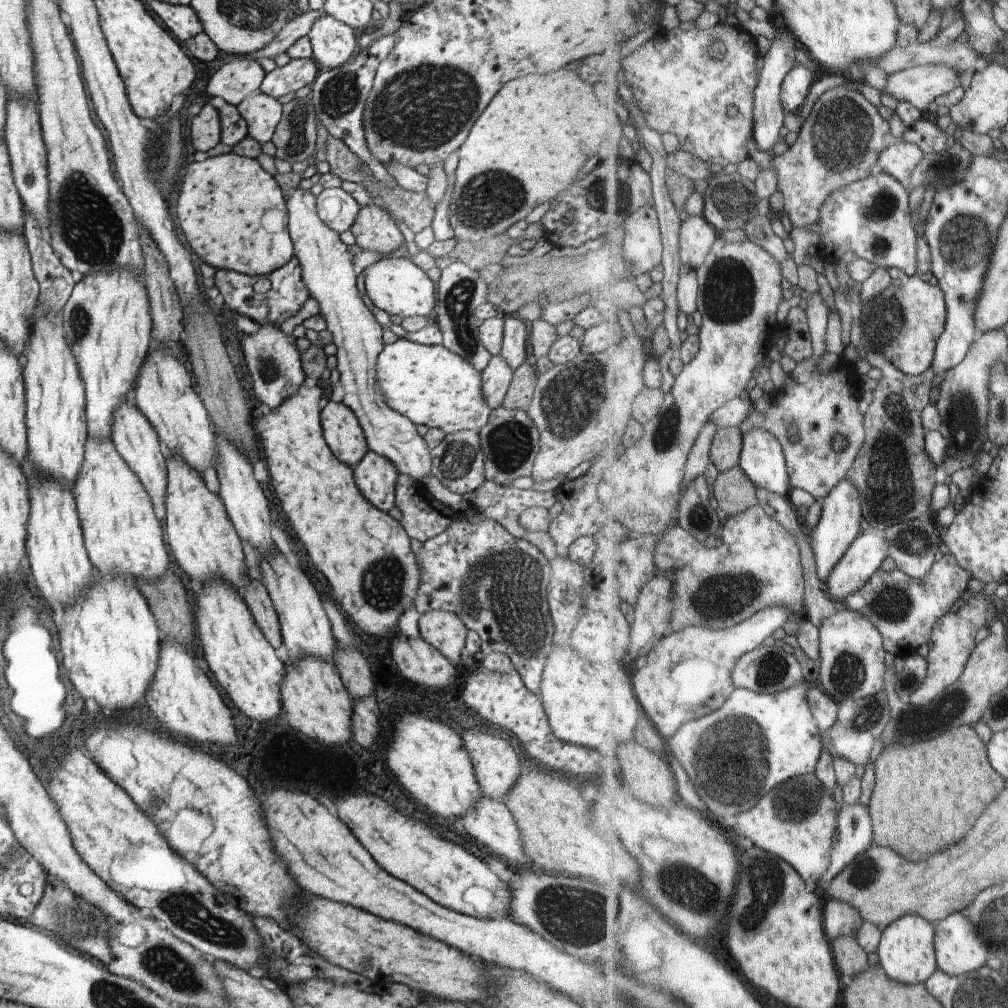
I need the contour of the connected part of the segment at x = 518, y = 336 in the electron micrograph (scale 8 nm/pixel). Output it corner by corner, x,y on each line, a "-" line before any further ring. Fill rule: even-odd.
511,317
505,321
503,342
499,356
516,371
526,360
526,336
529,324

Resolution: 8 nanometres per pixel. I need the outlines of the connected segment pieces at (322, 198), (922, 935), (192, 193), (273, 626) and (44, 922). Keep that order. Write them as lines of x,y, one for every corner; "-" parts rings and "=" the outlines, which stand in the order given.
341,187
325,188
315,197
315,205
320,220
338,234
352,228
360,205
=
909,915
897,920
884,931
878,953
882,965
893,979
906,985
916,985
927,983
939,972
941,967
937,956
938,924
921,915
=
231,151
201,162
194,161
186,168
178,196
178,226
184,231
186,242
206,264
262,276
282,268
294,258
282,189
257,159
=
253,576
244,586
242,596
256,620
258,628
272,648
278,650
283,643
279,620
263,582
=
48,876
46,878
46,888
44,894
40,898
40,902
34,908
30,922
38,928
44,928
48,932
54,932
55,938
64,944
82,952
82,954
90,954
93,959
100,961
106,967
112,962
112,950
110,950
110,940
108,940
108,932
110,926
104,920
104,914
100,912
100,908
84,902
82,898
76,898
60,878
56,876

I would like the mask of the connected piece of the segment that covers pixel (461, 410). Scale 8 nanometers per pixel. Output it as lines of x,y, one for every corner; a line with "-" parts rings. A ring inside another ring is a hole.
398,339
385,345
376,359
376,382
382,391
383,400
390,408
409,418
415,425
438,428
446,434
465,429
479,432
485,426
491,412
483,400
481,374
470,362
450,352
443,345
422,345
408,339

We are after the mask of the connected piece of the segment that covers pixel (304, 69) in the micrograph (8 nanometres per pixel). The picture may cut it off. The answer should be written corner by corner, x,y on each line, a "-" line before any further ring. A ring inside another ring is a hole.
312,58
291,59
286,66
266,73
258,92
279,99
314,83
319,74
320,68

